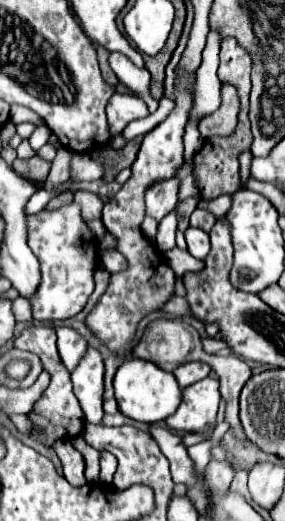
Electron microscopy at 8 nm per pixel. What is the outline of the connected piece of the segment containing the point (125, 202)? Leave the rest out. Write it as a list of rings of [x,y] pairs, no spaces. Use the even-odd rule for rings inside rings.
[[[177,77],[177,107],[171,111],[171,115],[159,123],[153,131],[149,131],[141,143],[141,149],[137,153],[135,163],[131,165],[131,177],[123,183],[121,191],[117,191],[103,207],[101,221],[105,229],[115,237],[117,245],[115,249],[125,255],[127,269],[111,273],[107,291],[101,295],[93,311],[87,315],[85,325],[91,329],[91,333],[117,357],[125,359],[125,355],[131,351],[131,343],[135,339],[135,331],[139,321],[159,311],[169,299],[175,297],[175,273],[169,267],[165,255],[151,245],[151,241],[143,235],[141,223],[145,217],[145,191],[157,183],[175,177],[175,171],[183,165],[183,129],[189,119],[189,111],[193,105],[193,91],[181,89],[181,79]]]

